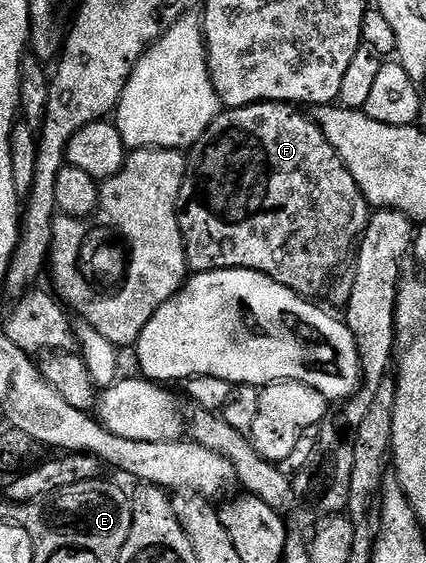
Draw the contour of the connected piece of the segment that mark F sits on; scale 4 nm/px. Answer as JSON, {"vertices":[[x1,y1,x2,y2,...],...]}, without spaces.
{"vertices":[[259,101,256,105,245,105,239,109,226,109,219,112,215,121,200,135,200,139,189,146,186,159,186,174,182,176,182,186,178,196,178,222,184,239,186,264,191,274,207,273,217,269,251,269,271,277,276,283,288,287,292,292,307,299,317,298,317,293,325,294,328,286,335,280,338,268,355,252,358,238,366,230,366,224,372,212,366,204,360,187,356,187,356,179,344,167,340,155,328,143,328,139,318,124,309,116,306,117,301,108,280,101]]}

